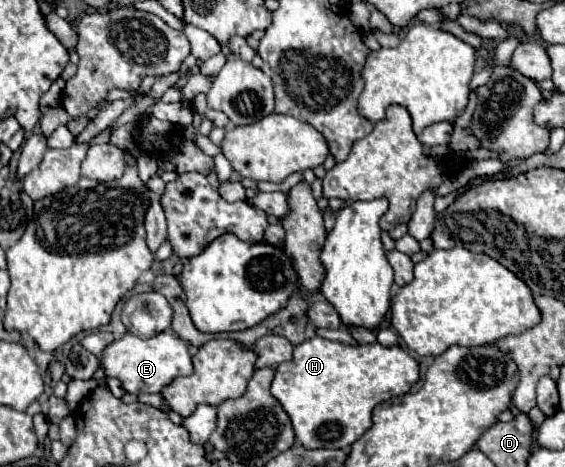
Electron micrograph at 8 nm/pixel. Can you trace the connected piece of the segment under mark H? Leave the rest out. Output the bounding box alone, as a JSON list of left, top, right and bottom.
[272,337,420,449]

